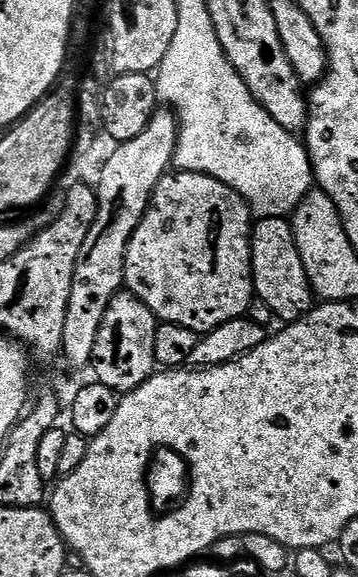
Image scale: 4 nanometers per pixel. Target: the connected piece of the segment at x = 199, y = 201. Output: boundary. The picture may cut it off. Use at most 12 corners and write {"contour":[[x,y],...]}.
{"contour":[[168,172],[129,239],[126,288],[200,335],[250,310],[253,214]]}

